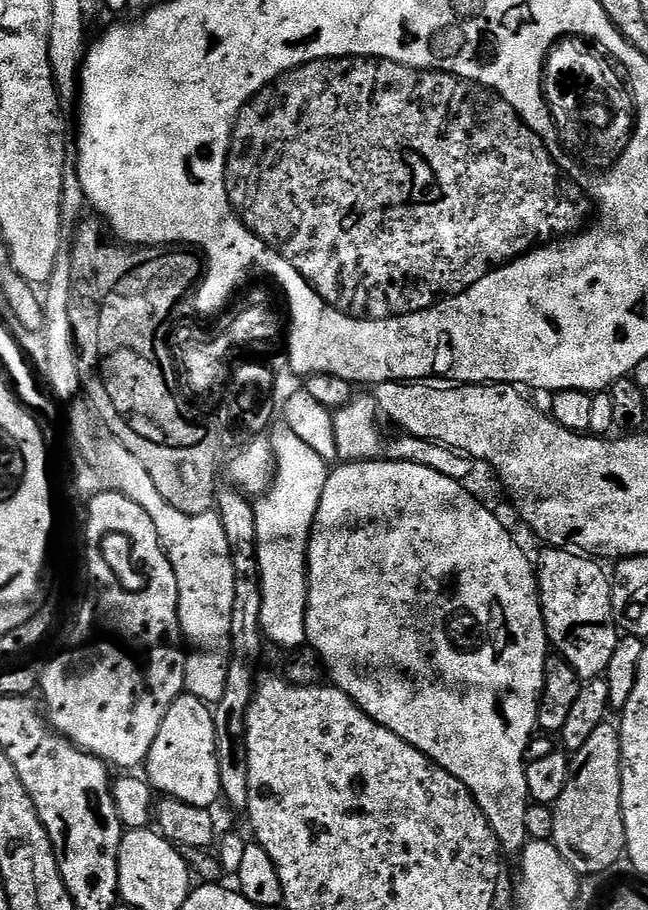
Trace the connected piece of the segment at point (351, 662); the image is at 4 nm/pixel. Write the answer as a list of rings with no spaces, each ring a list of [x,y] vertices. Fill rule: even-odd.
[[[387,458],[337,463],[328,473],[328,481],[322,490],[322,498],[318,502],[316,521],[312,523],[312,533],[308,539],[308,609],[306,610],[306,634],[308,635],[307,643],[320,655],[327,675],[328,672],[332,675],[331,683],[335,685],[335,687],[343,690],[366,715],[370,718],[374,718],[374,722],[386,726],[388,730],[394,734],[398,734],[398,738],[402,738],[407,744],[417,748],[423,756],[427,756],[429,760],[433,760],[439,768],[445,768],[451,776],[461,780],[464,785],[472,791],[472,797],[476,799],[480,809],[484,812],[484,816],[490,822],[492,833],[495,834],[496,841],[500,843],[501,849],[503,849],[505,853],[513,852],[513,854],[519,854],[524,851],[530,839],[528,831],[526,830],[526,814],[530,807],[530,797],[528,795],[528,787],[526,786],[526,757],[529,755],[529,753],[527,754],[528,743],[532,740],[532,731],[537,731],[538,721],[540,719],[540,696],[544,692],[544,675],[546,674],[546,662],[550,655],[550,645],[548,642],[548,631],[544,625],[544,612],[540,608],[540,589],[538,587],[538,576],[534,571],[533,561],[531,564],[531,562],[524,557],[523,550],[508,536],[511,536],[509,529],[502,527],[498,522],[498,518],[494,518],[494,514],[490,514],[490,510],[486,510],[486,506],[479,504],[478,501],[465,490],[461,481],[446,478],[442,474],[438,474],[438,470],[430,470],[426,466],[418,466],[414,462],[390,460]]]

